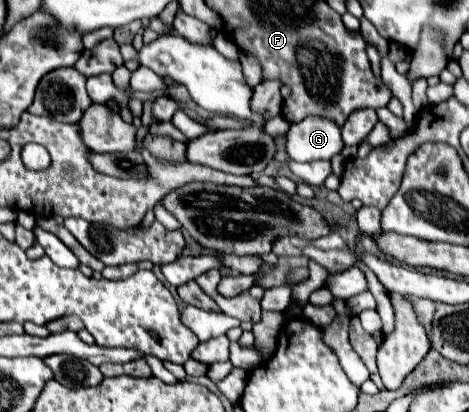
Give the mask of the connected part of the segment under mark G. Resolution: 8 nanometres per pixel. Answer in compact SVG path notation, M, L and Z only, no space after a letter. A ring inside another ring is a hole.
M307 116L305 120L291 124L285 140L287 154L295 162L331 160L345 148L341 126L325 116Z

